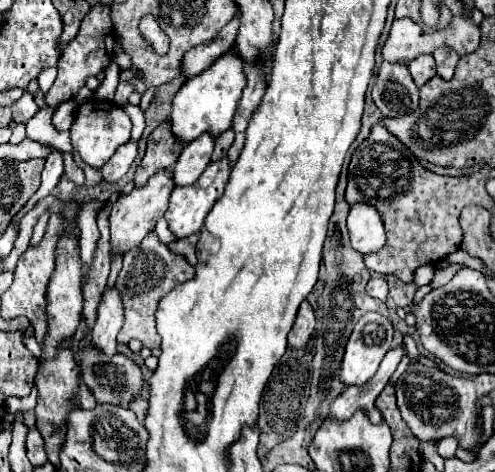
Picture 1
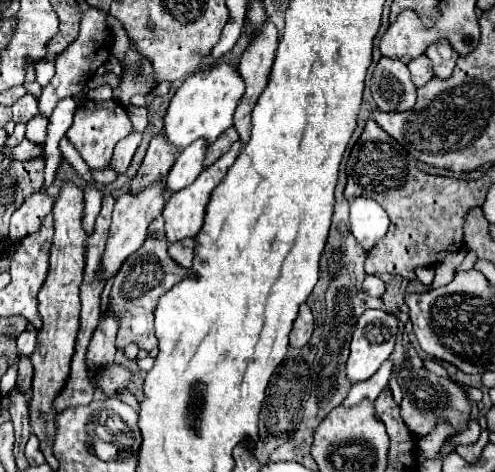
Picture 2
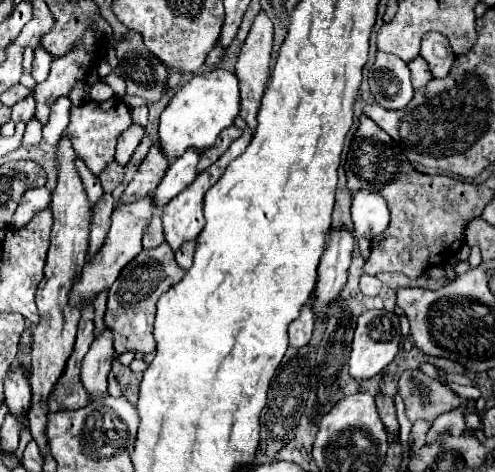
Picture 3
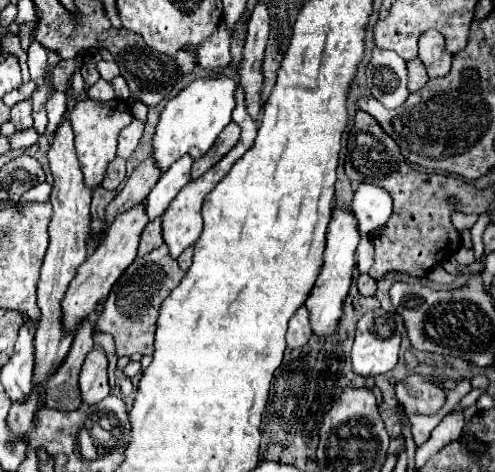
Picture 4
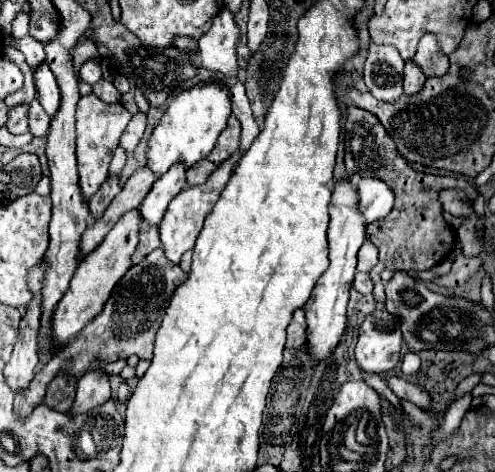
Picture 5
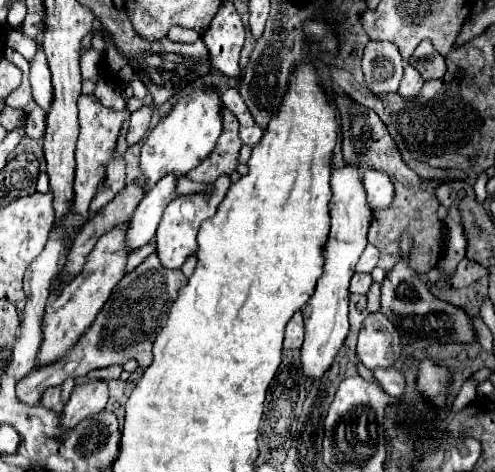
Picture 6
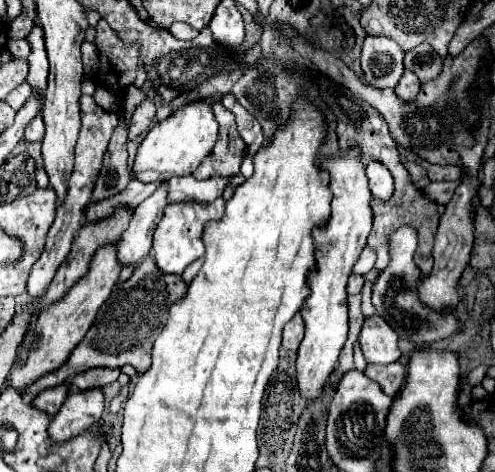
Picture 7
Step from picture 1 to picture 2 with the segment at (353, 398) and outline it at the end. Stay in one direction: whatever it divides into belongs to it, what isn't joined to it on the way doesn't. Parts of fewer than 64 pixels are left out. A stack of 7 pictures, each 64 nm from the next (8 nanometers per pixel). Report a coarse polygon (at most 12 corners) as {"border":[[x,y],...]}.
{"border":[[388,358],[372,380],[352,384],[344,408],[374,402],[388,386],[394,362]]}

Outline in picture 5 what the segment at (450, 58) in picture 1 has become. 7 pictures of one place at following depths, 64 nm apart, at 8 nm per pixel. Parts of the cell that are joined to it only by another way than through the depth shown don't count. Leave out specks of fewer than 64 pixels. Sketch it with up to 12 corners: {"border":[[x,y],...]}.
{"border":[[424,34],[414,56],[422,72],[444,76],[448,56],[434,34]]}

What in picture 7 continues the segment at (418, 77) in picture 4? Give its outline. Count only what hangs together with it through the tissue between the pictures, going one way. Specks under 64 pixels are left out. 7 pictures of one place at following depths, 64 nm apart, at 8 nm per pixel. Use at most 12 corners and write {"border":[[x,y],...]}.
{"border":[[404,70],[396,94],[412,102],[418,96],[420,80]]}

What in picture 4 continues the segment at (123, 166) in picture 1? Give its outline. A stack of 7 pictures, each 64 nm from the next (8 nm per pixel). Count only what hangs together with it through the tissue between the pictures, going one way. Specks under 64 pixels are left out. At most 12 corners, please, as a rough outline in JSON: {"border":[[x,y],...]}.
{"border":[[132,120],[120,132],[118,156],[128,160],[144,132],[144,122]]}

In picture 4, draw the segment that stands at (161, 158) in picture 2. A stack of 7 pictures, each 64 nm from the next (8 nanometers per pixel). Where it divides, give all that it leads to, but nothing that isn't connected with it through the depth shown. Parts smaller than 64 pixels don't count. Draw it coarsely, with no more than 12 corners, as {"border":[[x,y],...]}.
{"border":[[152,154],[132,172],[108,206],[116,214],[146,200],[160,178]]}

